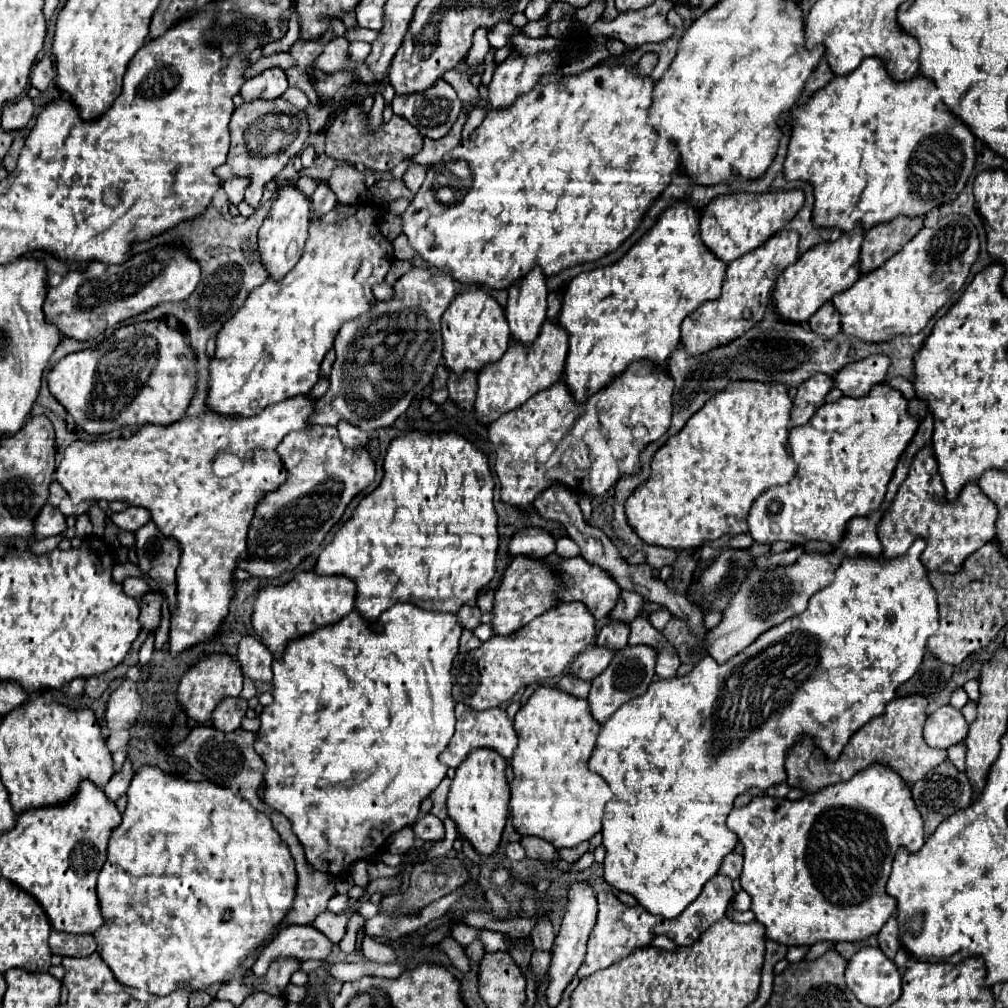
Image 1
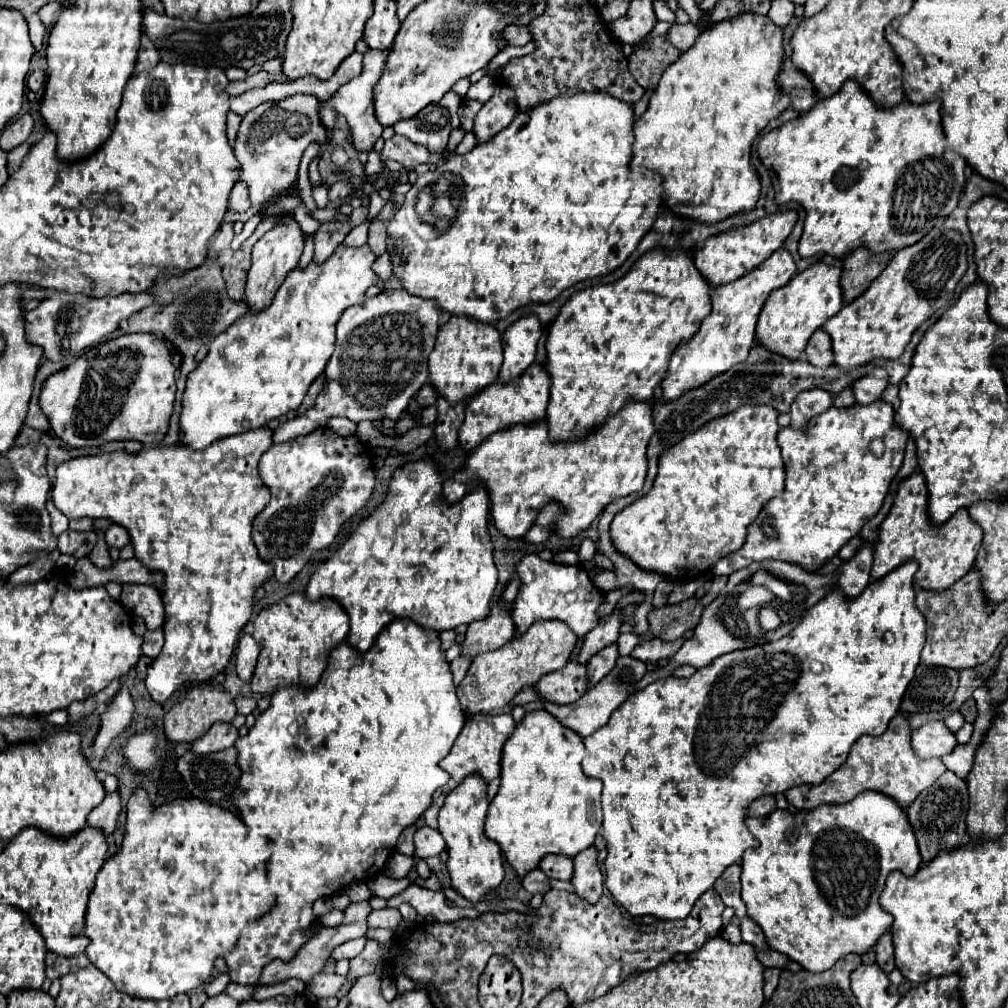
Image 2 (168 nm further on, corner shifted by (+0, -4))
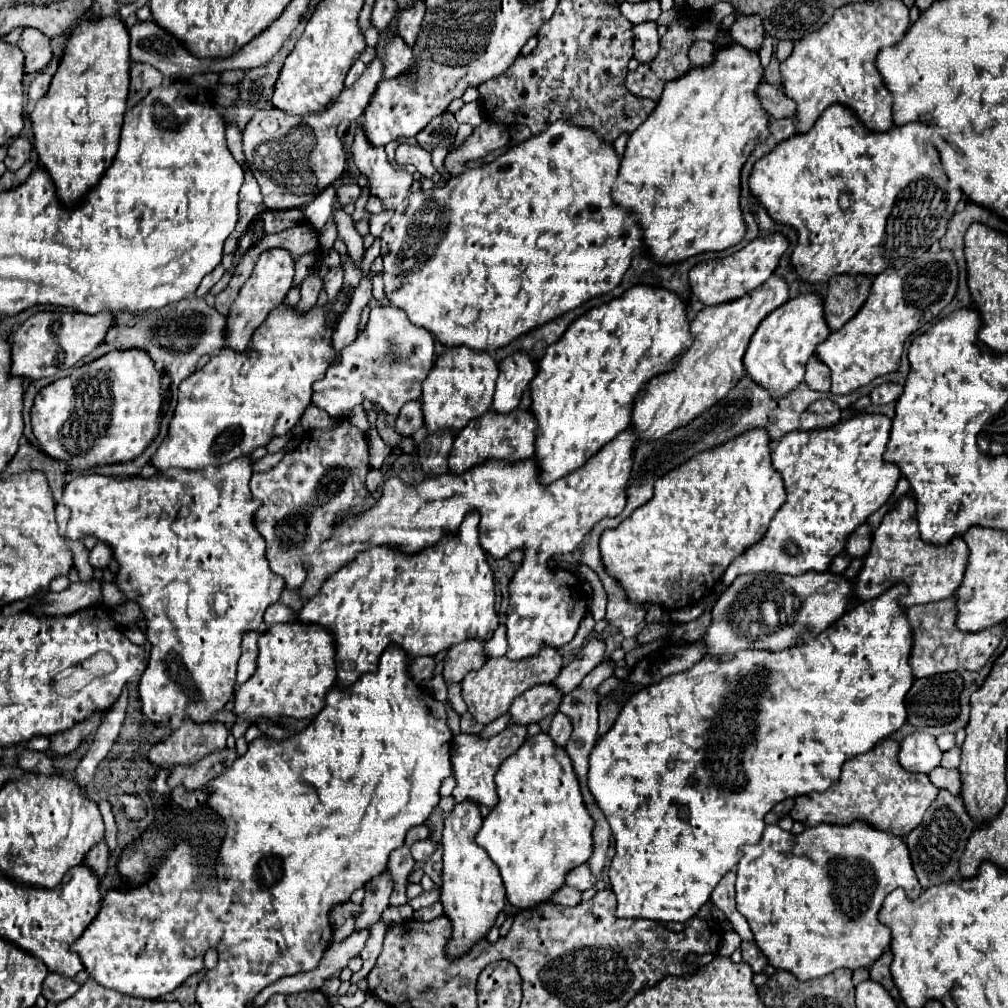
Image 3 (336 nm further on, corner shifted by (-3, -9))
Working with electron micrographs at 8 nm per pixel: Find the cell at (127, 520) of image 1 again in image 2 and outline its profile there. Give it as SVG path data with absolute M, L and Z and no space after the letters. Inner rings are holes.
M111 525L105 533L105 541L109 547L117 547L123 549L125 545L131 543L131 535L127 533L127 529L123 529L121 525Z

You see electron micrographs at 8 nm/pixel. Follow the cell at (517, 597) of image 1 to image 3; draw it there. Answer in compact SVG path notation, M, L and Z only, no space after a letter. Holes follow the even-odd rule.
M466 640L454 646L452 650L448 650L448 654L444 656L444 670L442 670L444 682L446 684L460 682L468 672L480 670L486 662L482 650L484 650L484 642L480 640Z

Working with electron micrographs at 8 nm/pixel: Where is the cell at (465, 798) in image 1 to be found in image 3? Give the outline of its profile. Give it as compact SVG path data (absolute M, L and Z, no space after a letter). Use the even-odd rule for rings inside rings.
M462 802L454 806L452 814L444 820L442 830L442 850L444 850L444 868L442 868L442 886L440 902L444 906L444 916L452 922L452 936L448 942L448 958L460 958L460 954L470 952L476 942L488 936L490 928L496 922L496 916L506 904L504 884L494 862L474 840L476 832L482 826L482 816L478 804Z

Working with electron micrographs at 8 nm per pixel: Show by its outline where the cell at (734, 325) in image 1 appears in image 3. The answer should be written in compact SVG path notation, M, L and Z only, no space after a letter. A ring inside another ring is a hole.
M772 274L768 282L764 282L744 298L720 306L706 306L704 310L700 310L690 324L690 332L694 336L692 346L686 350L686 354L682 354L678 366L670 372L654 376L648 386L642 388L642 394L638 394L638 398L634 400L630 424L638 440L660 440L678 426L686 426L686 422L692 422L694 418L698 418L698 414L722 400L730 392L730 388L746 376L742 358L758 324L786 300L786 282Z

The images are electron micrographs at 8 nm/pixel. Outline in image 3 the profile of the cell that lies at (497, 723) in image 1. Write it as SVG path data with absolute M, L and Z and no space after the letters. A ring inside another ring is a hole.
M510 726L504 732L492 736L490 740L482 740L476 734L458 734L452 740L452 768L456 776L456 788L452 790L454 802L460 804L464 800L476 802L480 806L494 808L498 802L496 796L496 784L494 784L494 774L498 772L500 764L512 756L524 742L526 742L526 726Z

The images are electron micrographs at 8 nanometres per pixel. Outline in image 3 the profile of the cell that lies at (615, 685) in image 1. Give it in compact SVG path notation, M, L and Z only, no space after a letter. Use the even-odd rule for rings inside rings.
M558 712L554 716L554 720L552 720L552 726L550 726L548 734L550 734L550 738L554 740L556 746L564 746L568 742L568 738L570 738L570 730L572 730L570 718L566 718L564 714Z

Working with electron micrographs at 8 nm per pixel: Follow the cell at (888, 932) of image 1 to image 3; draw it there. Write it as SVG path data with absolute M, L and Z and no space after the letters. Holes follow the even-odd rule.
M886 950L872 966L870 966L870 980L880 982L886 990L890 990L894 986L892 976L890 976L890 964L892 964L892 952Z

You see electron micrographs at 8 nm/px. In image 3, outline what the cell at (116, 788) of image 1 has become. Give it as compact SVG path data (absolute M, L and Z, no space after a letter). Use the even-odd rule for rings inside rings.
M100 842L96 848L92 848L84 860L84 864L102 880L108 868L108 848L106 842Z

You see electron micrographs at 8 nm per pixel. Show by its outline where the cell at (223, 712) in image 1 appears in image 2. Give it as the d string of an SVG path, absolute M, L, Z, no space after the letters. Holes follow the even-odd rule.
M221 721L221 723L215 723L201 739L197 739L191 749L193 749L193 753L199 753L199 755L221 751L221 749L231 747L237 737L239 737L237 727Z

